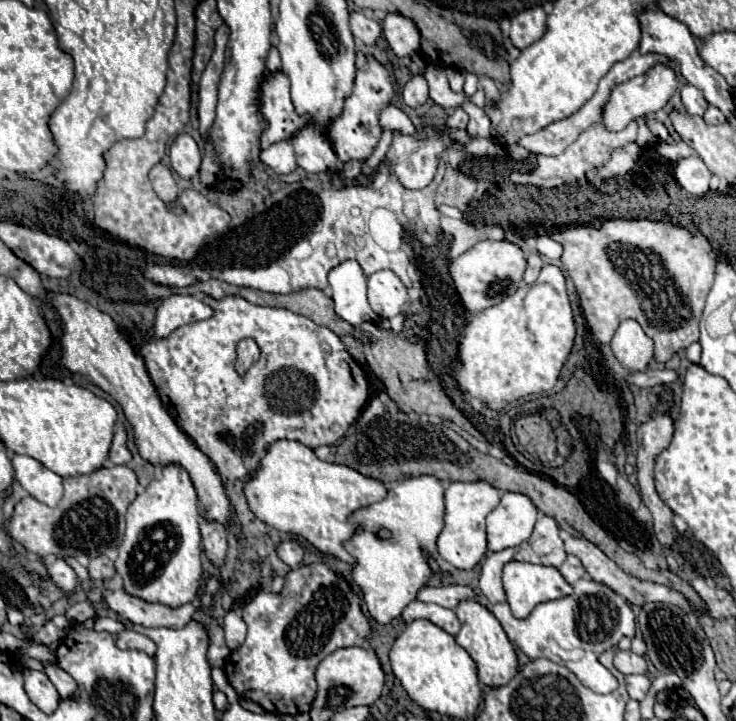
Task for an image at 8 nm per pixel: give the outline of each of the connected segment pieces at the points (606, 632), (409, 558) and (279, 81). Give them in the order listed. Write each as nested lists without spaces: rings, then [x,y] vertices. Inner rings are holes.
[[[581,578],[573,584],[571,596],[539,604],[525,620],[517,620],[507,602],[493,606],[487,604],[487,608],[497,616],[509,640],[529,658],[551,658],[561,662],[593,692],[609,694],[617,688],[617,678],[605,666],[601,666],[599,656],[607,648],[613,648],[623,636],[635,636],[635,616],[627,600],[615,594],[609,586]]]
[[[433,476],[407,478],[395,484],[387,496],[365,508],[359,508],[349,516],[349,522],[357,524],[357,532],[345,542],[347,552],[355,558],[351,566],[351,580],[359,586],[361,598],[369,610],[369,616],[377,624],[389,624],[403,608],[413,602],[421,588],[433,578],[429,556],[437,552],[437,536],[443,528],[445,502],[443,482]],[[379,530],[387,530],[391,538],[379,538]]]
[[[283,72],[267,76],[261,84],[261,114],[269,122],[269,128],[261,136],[261,148],[269,148],[279,140],[293,138],[305,124],[305,116],[293,112],[289,98],[289,78]]]

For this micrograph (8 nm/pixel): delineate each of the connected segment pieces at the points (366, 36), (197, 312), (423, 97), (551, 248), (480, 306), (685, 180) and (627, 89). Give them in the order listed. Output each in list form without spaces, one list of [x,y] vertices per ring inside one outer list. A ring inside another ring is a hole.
[[[361,10],[349,12],[349,24],[351,24],[353,36],[359,38],[361,42],[365,42],[367,46],[375,44],[381,36],[381,26],[373,18],[365,16],[365,12],[361,12]]]
[[[173,294],[159,304],[153,332],[157,338],[165,338],[179,326],[197,322],[197,320],[205,320],[209,316],[213,316],[213,308],[209,308],[195,296]]]
[[[413,76],[405,86],[403,86],[403,102],[411,108],[417,108],[425,104],[429,98],[429,86],[423,76]]]
[[[546,235],[535,236],[535,247],[542,254],[552,259],[560,259],[563,247],[558,242],[550,239]]]
[[[481,240],[457,260],[453,260],[449,264],[449,272],[463,306],[471,312],[479,312],[515,294],[515,290],[521,286],[525,266],[525,254],[519,246],[505,240]]]
[[[697,156],[681,158],[675,168],[675,178],[687,192],[691,192],[695,196],[703,196],[705,192],[709,192],[711,172],[705,168],[701,158],[697,158]]]
[[[655,64],[653,68],[649,68],[645,74],[635,76],[631,80],[627,80],[625,84],[619,84],[611,90],[611,98],[603,108],[603,124],[609,130],[623,130],[631,120],[657,112],[661,110],[673,96],[673,92],[677,90],[677,74],[671,66],[667,64]]]

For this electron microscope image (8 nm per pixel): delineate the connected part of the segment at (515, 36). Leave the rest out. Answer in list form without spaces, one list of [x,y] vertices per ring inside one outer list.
[[[541,6],[535,8],[527,8],[523,12],[519,12],[517,16],[513,16],[513,26],[511,26],[511,40],[513,44],[523,50],[529,44],[537,42],[543,34],[545,34],[545,20],[547,14],[543,12]]]

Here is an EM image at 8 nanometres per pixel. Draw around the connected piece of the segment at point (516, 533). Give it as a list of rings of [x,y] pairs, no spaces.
[[[503,492],[499,506],[487,516],[489,550],[499,552],[525,542],[535,526],[537,508],[533,502],[515,492]]]

